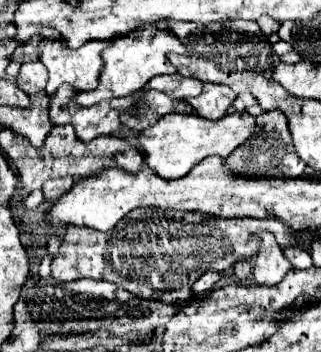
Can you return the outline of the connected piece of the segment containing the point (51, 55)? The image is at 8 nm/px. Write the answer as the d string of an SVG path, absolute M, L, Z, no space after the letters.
M46 38L40 46L38 46L38 52L40 52L40 60L42 64L48 68L48 86L46 86L46 92L48 96L56 94L56 90L62 86L62 84L72 84L76 86L78 90L94 90L98 86L98 78L100 78L100 72L102 72L102 66L104 66L104 60L100 56L100 52L106 48L106 42L88 42L84 44L80 50L72 50L66 46L64 40L58 40L58 38Z

